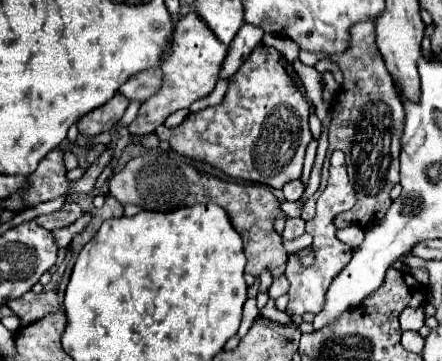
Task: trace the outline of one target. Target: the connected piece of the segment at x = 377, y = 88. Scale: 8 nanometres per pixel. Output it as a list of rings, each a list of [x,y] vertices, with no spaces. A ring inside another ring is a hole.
[[[372,21],[356,23],[350,27],[350,35],[350,49],[332,57],[344,73],[344,85],[332,105],[328,155],[334,149],[344,151],[350,183],[356,189],[356,205],[334,219],[338,229],[350,225],[368,227],[386,215],[392,203],[390,191],[400,177],[400,135],[404,133],[404,107],[396,97],[392,77],[386,71],[384,61],[378,59],[380,51],[376,47],[376,25]]]

